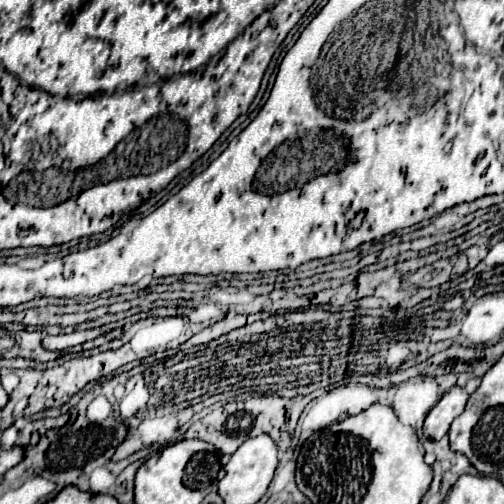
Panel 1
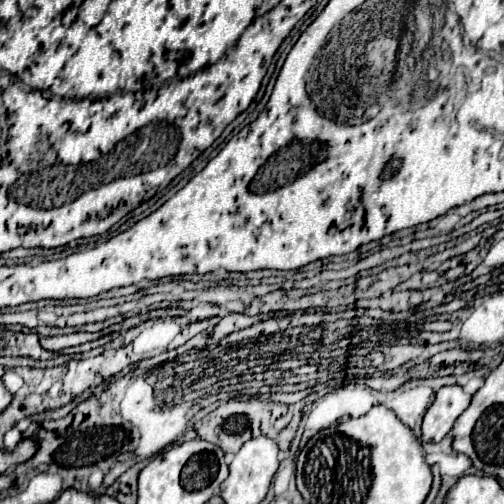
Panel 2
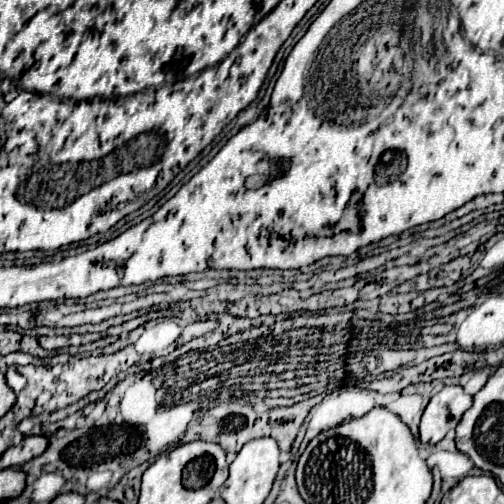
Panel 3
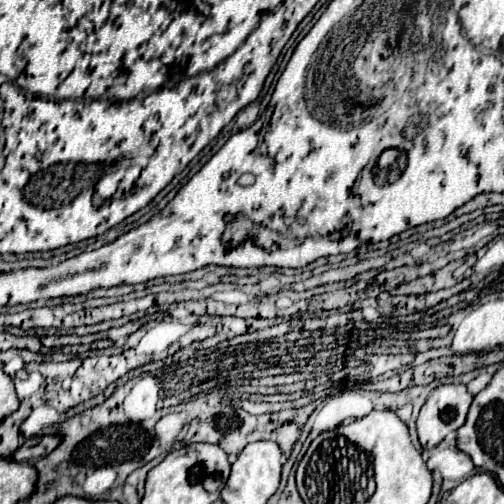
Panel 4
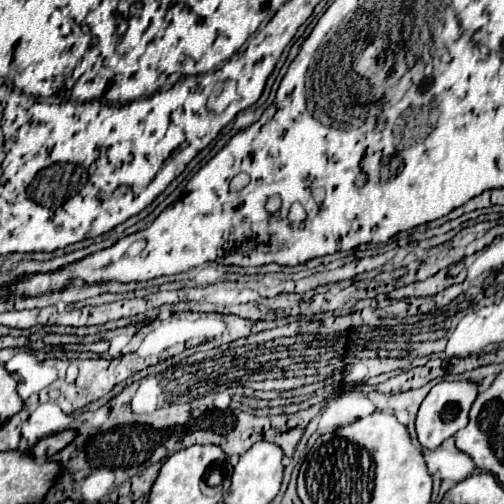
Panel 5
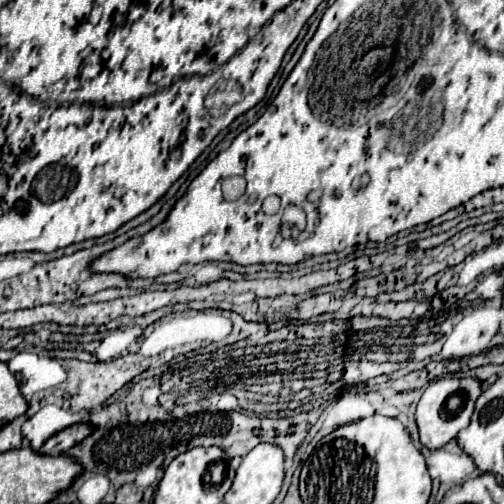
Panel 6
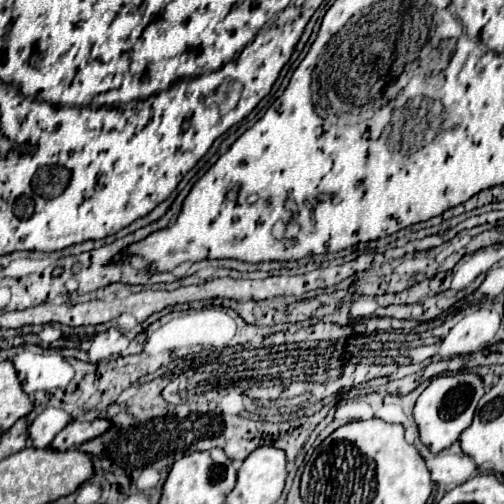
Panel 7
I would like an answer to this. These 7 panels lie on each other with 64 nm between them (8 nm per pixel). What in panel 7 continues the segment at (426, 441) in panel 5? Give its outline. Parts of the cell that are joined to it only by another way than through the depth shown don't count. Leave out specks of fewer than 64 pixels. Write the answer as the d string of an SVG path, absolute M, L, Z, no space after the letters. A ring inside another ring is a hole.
M452 374L452 376L438 376L432 378L428 388L418 396L414 406L414 420L420 430L420 440L428 446L430 452L438 454L452 446L462 430L472 424L478 400L484 396L484 382L478 374Z

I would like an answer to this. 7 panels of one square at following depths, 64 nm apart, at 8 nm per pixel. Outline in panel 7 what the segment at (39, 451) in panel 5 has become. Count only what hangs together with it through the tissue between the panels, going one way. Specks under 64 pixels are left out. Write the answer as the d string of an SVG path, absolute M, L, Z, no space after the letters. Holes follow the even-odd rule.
M96 418L96 420L90 420L90 422L80 422L80 420L72 420L70 424L66 424L58 434L56 438L52 440L52 448L56 450L68 450L70 446L72 448L78 448L80 444L88 442L88 440L94 440L96 436L102 436L108 428L112 428L112 422L108 418Z

